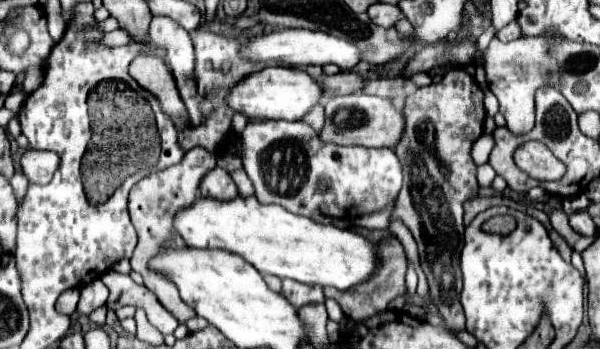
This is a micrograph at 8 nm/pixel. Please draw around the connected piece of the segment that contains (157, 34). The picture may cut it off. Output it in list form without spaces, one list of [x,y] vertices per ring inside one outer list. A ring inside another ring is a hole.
[[[153,17],[151,27],[149,27],[149,39],[167,49],[171,73],[175,77],[179,95],[189,111],[191,125],[195,127],[197,123],[203,121],[203,115],[199,111],[199,103],[195,101],[195,95],[197,95],[197,85],[193,77],[195,53],[193,53],[193,43],[191,43],[189,33],[181,29],[169,17]]]

